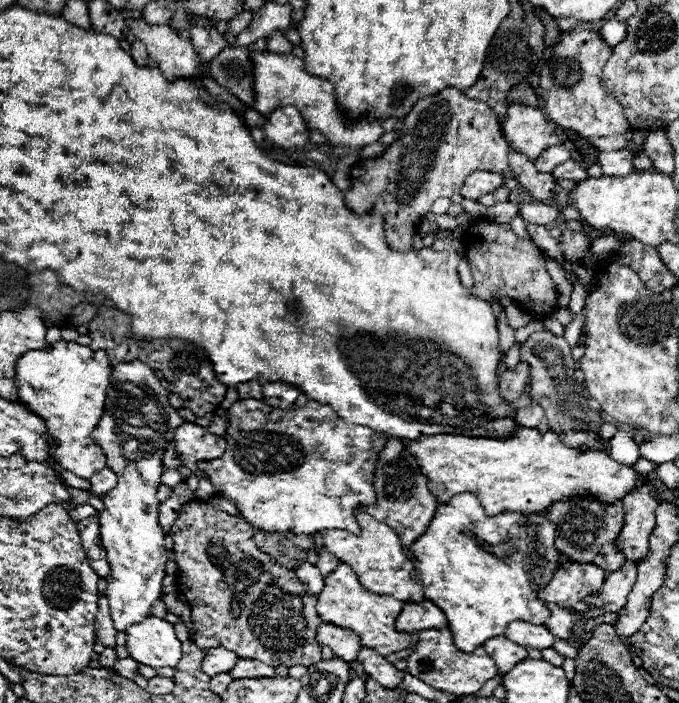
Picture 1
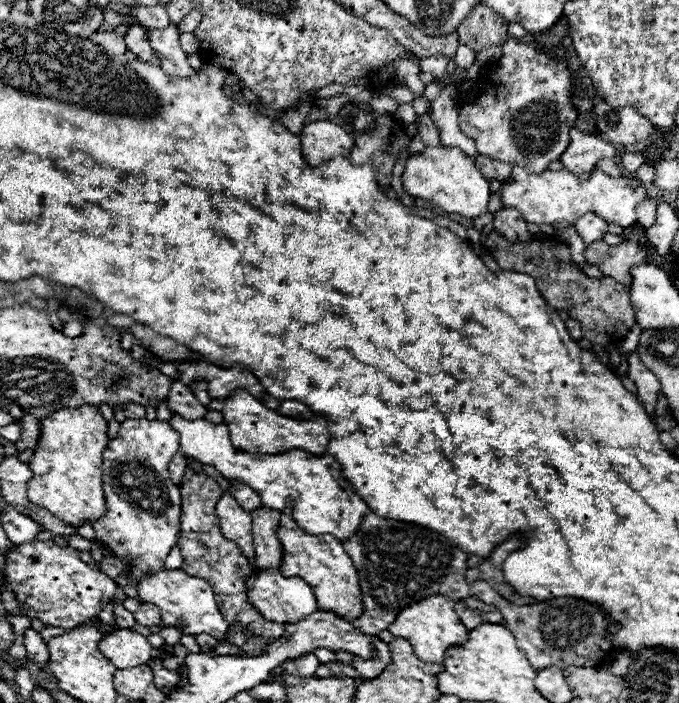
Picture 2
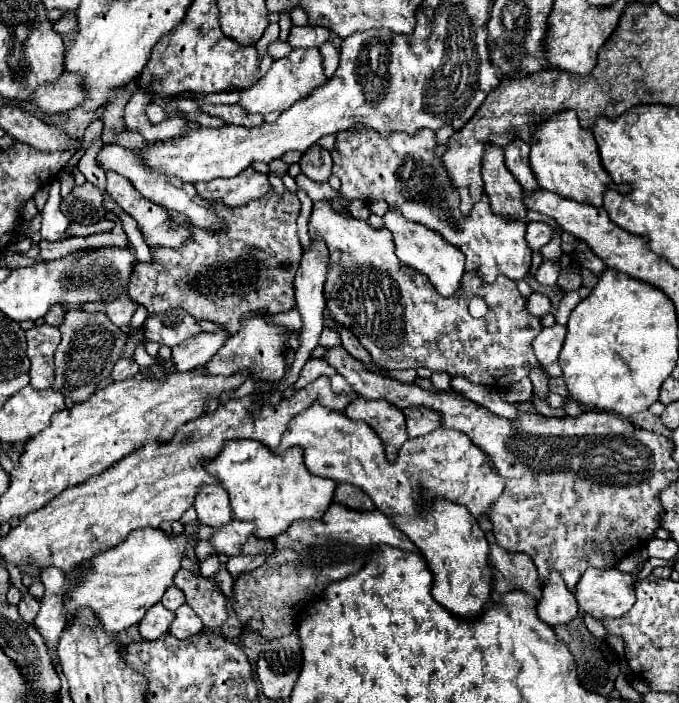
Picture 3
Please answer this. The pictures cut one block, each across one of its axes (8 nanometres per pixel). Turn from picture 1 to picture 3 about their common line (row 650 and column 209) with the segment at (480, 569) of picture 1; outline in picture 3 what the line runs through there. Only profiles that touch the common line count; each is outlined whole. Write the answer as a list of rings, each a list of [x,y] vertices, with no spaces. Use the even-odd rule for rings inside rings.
[[[232,440],[212,462],[206,464],[206,470],[226,488],[234,518],[256,522],[254,534],[258,538],[274,538],[284,534],[292,522],[320,518],[334,500],[338,484],[310,474],[304,466],[302,454],[304,448],[290,448],[282,454],[274,454],[268,446],[256,440]]]

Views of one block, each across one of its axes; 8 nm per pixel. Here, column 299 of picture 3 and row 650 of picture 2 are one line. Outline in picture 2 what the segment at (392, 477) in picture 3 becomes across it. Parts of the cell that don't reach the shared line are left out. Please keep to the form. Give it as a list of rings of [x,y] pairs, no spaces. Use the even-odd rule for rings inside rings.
[[[428,596],[408,608],[404,608],[396,620],[390,624],[388,628],[394,636],[400,636],[400,638],[406,638],[416,656],[424,662],[442,662],[444,660],[444,652],[452,646],[452,644],[462,644],[466,642],[466,636],[468,636],[468,628],[460,622],[460,618],[456,616],[454,608],[452,608],[452,602],[444,596]]]

